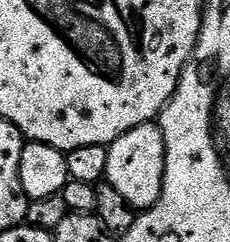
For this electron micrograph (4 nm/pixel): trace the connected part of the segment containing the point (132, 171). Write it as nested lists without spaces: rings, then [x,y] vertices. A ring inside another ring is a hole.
[[[145,122],[110,142],[108,147],[104,181],[111,188],[115,188],[115,192],[119,192],[119,196],[123,196],[123,200],[127,200],[127,204],[132,206],[134,211],[150,210],[163,192],[165,141],[160,125]]]

